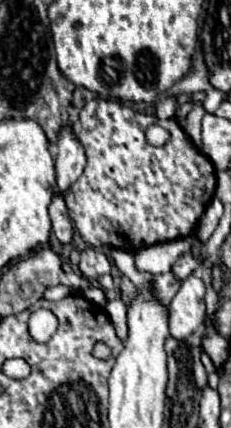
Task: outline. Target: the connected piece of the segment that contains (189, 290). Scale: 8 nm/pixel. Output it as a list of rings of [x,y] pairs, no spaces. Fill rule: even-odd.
[[[194,275],[182,281],[182,287],[170,303],[170,335],[174,339],[190,337],[204,323],[204,291],[204,281]]]

